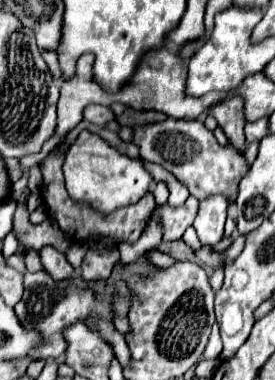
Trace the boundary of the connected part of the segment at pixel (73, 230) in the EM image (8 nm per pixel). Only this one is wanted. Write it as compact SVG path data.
M62 156L44 158L42 164L40 164L42 176L44 176L42 198L44 198L46 206L48 206L50 218L64 230L64 234L66 234L70 240L76 240L76 242L90 240L90 238L114 238L114 240L118 240L118 242L134 244L134 242L142 236L144 226L146 226L148 218L152 216L152 210L154 210L154 206L156 206L154 194L152 194L152 192L146 192L136 204L124 206L124 208L114 210L112 214L100 216L100 214L96 214L96 210L92 210L90 206L80 206L80 204L72 202L72 198L68 196L66 186L64 186L64 176L62 176L62 170L60 170L60 158L62 158Z

